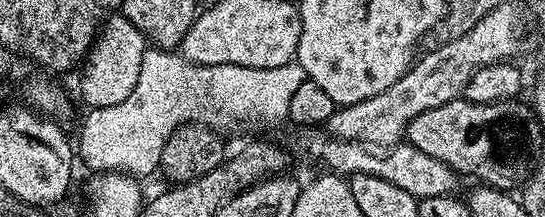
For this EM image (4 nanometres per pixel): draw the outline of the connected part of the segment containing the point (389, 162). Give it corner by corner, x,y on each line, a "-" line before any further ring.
299,132
295,142
305,148
311,158
320,158
330,173
340,176
353,174
368,174
369,176
381,176
381,180
389,180
389,184
397,184
397,188
405,188
409,196
417,199
432,198
442,194
450,195
455,186
456,171
446,166
441,160
433,156
425,156
421,148
410,144
396,144
386,148
367,146
357,140
341,140
332,138
326,133

